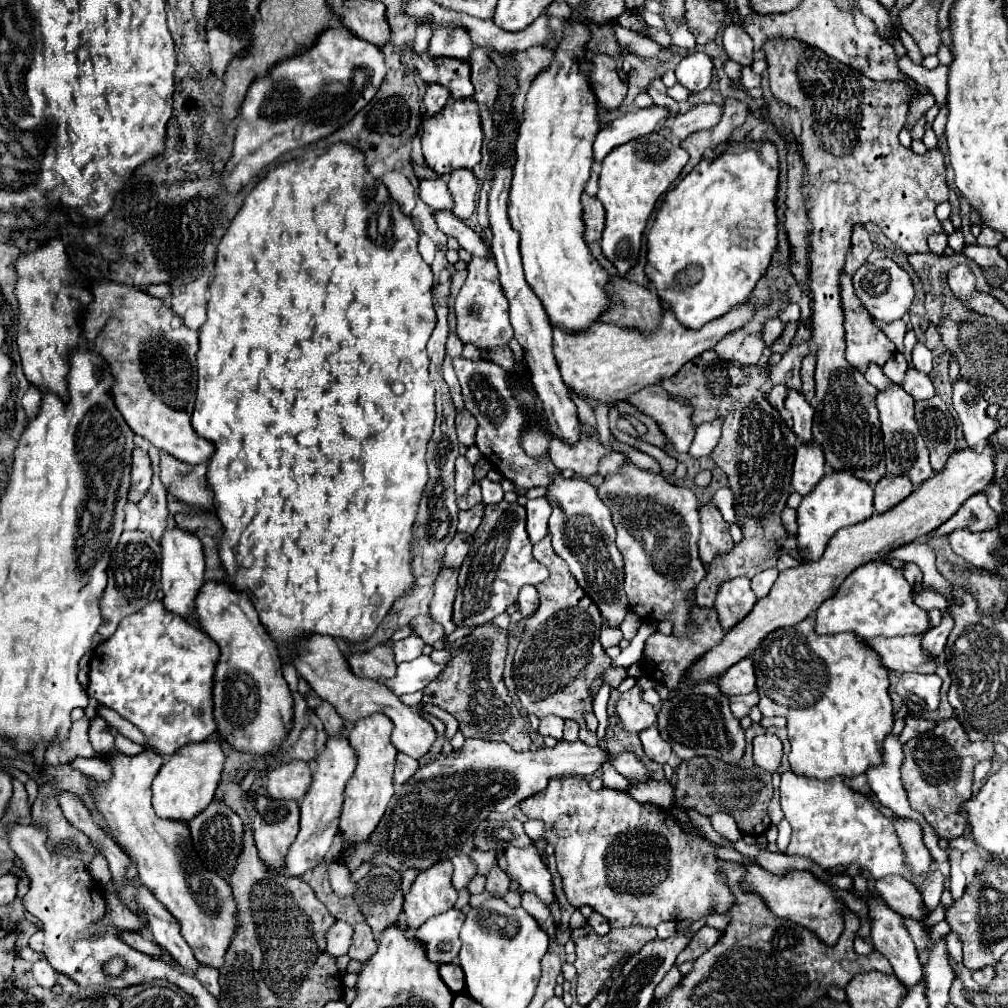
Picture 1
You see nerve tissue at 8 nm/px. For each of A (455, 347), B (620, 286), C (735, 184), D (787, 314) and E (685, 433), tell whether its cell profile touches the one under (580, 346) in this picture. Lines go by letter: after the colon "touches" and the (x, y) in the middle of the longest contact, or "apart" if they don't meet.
A: apart
B: touches (635, 329)
C: touches (707, 322)
D: apart
E: touches (643, 389)

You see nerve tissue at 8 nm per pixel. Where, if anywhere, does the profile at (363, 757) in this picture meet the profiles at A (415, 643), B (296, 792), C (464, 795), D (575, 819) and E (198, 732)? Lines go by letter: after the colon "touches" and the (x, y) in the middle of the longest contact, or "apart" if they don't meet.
A: apart
B: apart
C: touches (376, 827)
D: apart
E: apart

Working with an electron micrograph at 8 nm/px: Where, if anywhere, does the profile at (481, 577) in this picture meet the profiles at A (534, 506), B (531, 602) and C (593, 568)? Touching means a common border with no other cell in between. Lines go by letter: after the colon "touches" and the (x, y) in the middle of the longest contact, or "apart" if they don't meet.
A: touches (525, 526)
B: touches (522, 587)
C: apart

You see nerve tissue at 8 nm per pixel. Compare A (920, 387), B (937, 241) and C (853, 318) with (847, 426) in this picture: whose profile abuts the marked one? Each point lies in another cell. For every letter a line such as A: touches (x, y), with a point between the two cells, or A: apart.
A: apart
B: touches (927, 240)
C: touches (843, 326)

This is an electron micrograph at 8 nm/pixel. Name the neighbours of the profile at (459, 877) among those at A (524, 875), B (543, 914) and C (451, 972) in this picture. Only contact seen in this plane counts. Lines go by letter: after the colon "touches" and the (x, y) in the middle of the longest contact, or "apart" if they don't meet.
A: apart
B: apart
C: apart

